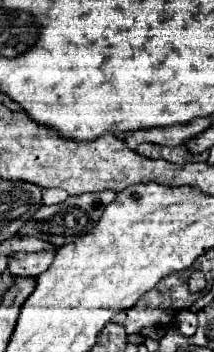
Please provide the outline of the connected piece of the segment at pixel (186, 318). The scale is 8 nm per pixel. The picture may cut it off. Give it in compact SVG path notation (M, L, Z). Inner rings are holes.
M181 311L179 315L177 315L177 319L179 319L179 331L183 333L183 335L189 335L189 333L193 333L195 329L197 329L197 315L195 313L191 313L191 311Z

